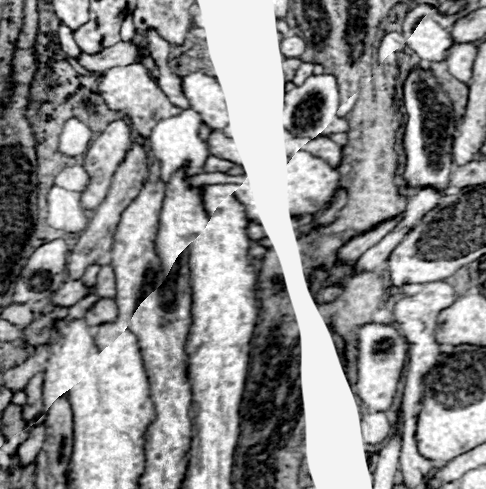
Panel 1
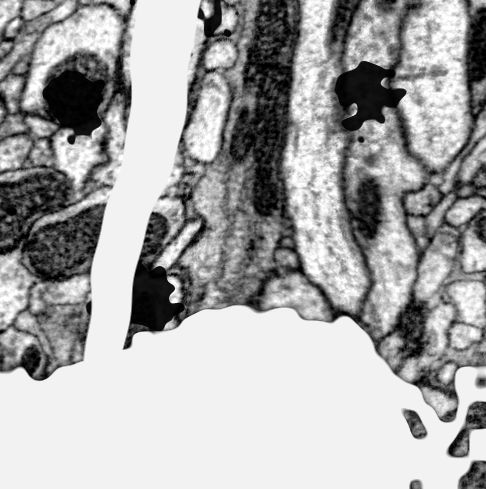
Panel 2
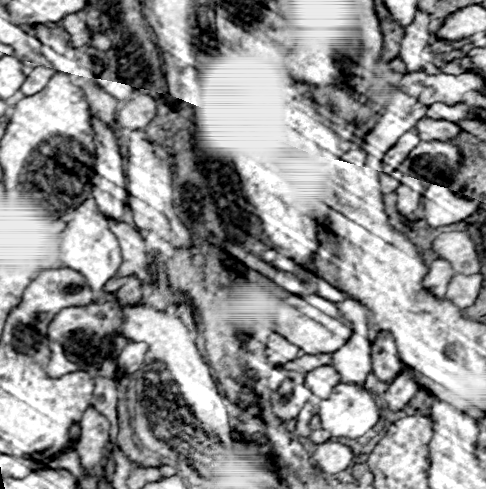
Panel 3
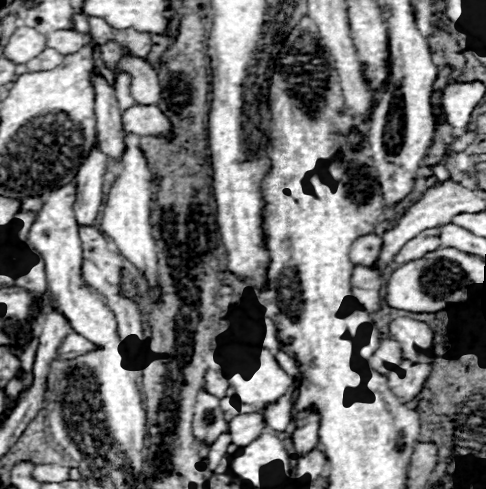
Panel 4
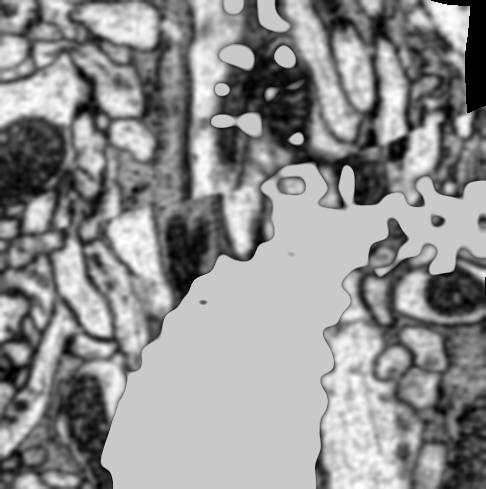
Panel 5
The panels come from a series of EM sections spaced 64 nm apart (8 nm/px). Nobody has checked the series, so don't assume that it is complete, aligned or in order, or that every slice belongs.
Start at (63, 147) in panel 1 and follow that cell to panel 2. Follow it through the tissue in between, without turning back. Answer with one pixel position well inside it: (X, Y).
(446, 375)

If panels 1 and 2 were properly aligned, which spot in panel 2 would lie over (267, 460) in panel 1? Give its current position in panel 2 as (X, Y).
(265, 29)

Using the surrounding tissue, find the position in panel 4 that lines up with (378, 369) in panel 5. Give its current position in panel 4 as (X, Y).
(374, 363)

